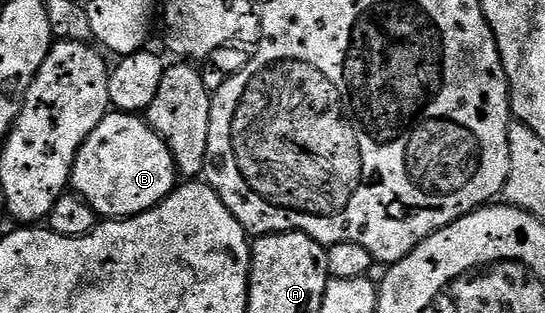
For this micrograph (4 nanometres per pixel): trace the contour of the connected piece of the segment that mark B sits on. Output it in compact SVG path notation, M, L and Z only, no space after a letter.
M108 111L106 118L79 148L71 171L70 187L84 196L99 218L126 218L156 208L177 187L177 173L169 146L151 129L146 119L130 112Z

